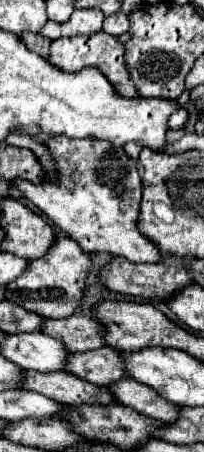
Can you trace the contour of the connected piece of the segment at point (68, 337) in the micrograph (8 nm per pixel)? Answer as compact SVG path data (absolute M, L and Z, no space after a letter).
M81 308L75 310L69 318L45 320L41 332L61 340L69 352L87 352L105 344L103 326L99 326L95 318L91 318L91 314Z

